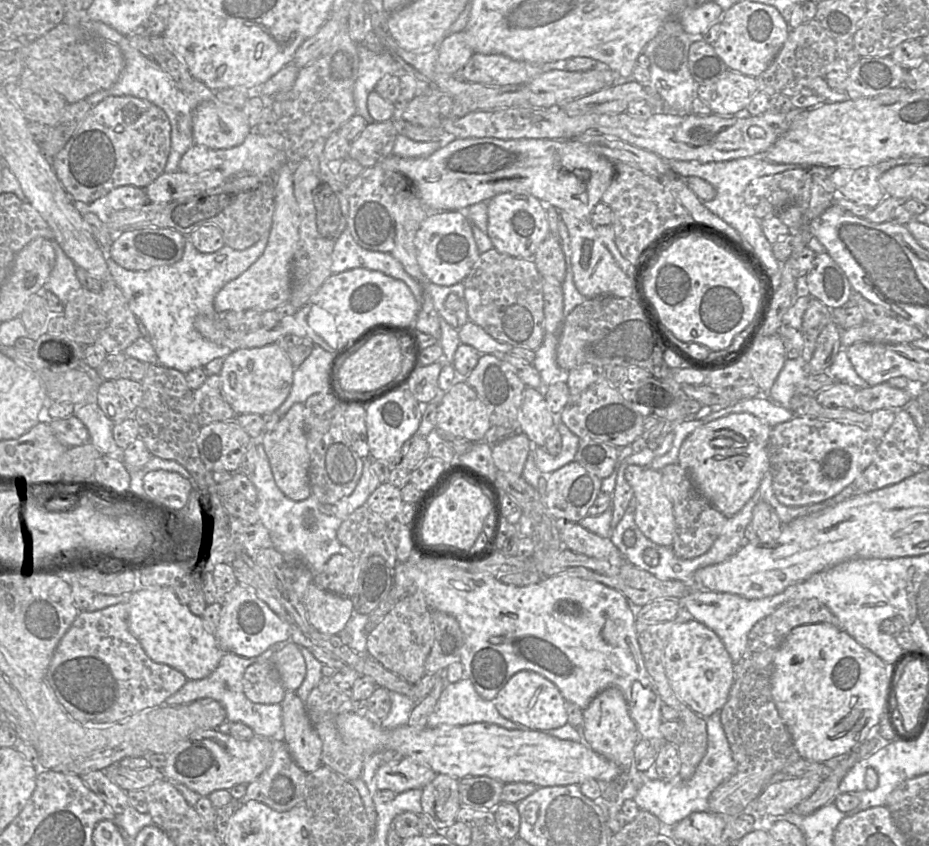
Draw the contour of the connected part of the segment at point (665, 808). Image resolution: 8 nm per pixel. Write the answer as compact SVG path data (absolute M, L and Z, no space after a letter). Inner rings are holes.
M715 712L706 720L707 751L689 780L677 779L665 782L657 779L645 779L633 800L641 810L655 815L666 828L673 828L681 820L694 812L708 811L711 793L727 781L736 770L728 740L723 730L720 712Z

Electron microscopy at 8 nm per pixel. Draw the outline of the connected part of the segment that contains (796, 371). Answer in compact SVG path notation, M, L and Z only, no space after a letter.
M802 357L786 359L783 369L768 392L769 399L790 410L790 401L795 394L817 393L800 387L802 380L810 374L810 364Z

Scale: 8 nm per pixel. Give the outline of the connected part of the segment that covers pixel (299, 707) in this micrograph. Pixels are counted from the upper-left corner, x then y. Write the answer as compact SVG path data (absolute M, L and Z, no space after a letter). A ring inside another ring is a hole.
M286 690L282 708L283 741L292 758L306 773L321 765L322 741L314 729L305 703L295 691Z

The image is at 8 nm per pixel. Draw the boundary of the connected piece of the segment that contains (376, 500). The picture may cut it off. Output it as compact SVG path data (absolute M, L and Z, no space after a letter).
M388 481L380 483L366 501L367 507L386 523L395 520L403 504L400 488Z

